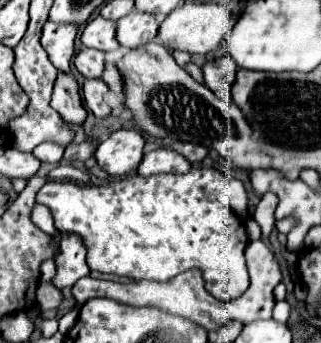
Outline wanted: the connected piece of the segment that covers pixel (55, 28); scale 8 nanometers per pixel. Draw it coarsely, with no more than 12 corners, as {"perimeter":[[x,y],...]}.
{"perimeter":[[47,20],[41,46],[53,66],[69,72],[77,26]]}

